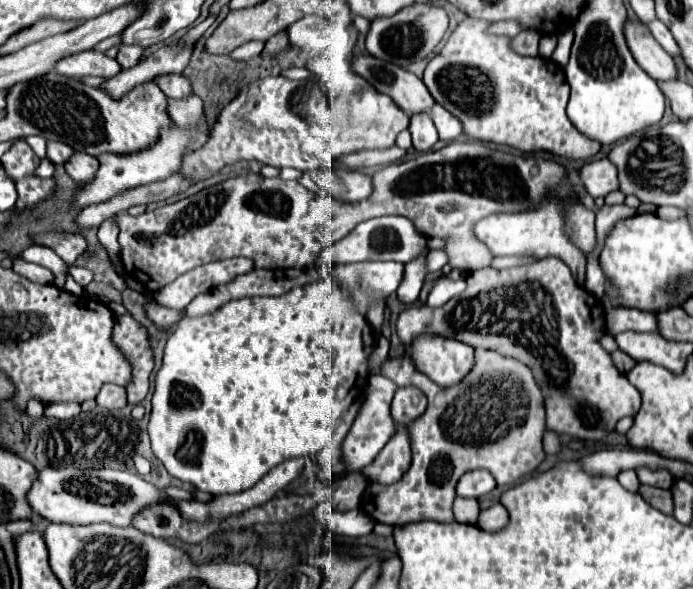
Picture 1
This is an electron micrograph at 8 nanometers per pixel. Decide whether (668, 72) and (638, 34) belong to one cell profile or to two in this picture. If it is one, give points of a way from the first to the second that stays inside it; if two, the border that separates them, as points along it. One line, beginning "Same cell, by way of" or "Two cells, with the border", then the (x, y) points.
Same cell, by way of (661, 70)

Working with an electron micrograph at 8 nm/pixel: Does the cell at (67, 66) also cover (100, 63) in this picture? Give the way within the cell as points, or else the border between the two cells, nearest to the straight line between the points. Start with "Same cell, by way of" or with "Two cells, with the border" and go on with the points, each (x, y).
Same cell, by way of (83, 62)

